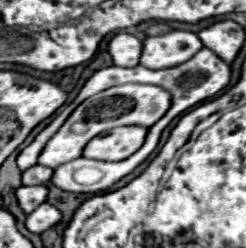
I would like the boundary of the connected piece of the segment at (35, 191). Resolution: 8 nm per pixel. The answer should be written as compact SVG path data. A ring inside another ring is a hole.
M20 186L18 192L18 202L22 206L22 210L26 214L30 214L32 210L36 210L42 202L46 202L48 198L48 188L46 186Z

